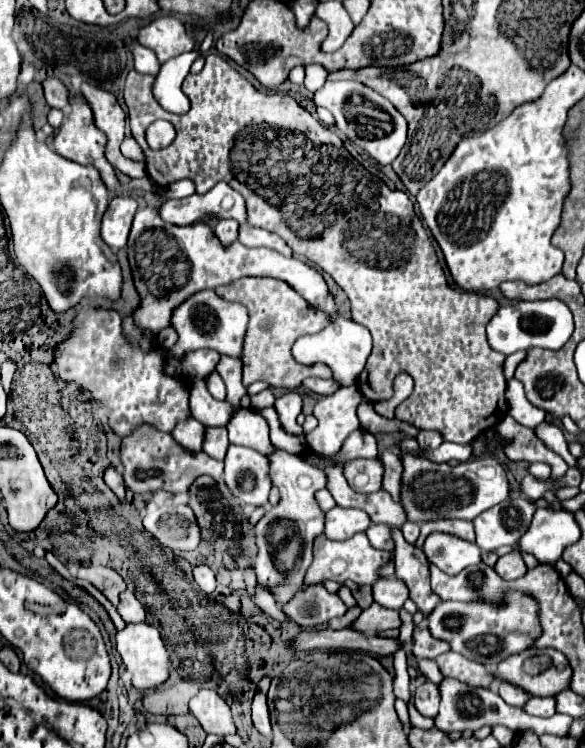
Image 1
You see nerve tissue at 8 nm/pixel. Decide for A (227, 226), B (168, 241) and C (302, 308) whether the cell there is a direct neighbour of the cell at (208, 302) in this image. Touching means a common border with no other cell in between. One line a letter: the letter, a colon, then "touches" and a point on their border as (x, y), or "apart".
A: apart
B: touches (187, 300)
C: touches (247, 313)

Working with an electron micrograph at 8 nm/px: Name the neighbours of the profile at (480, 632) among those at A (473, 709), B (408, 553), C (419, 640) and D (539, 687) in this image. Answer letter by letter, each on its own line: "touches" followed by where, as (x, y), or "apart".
A: apart
B: touches (433, 608)
C: touches (437, 638)
D: touches (510, 655)

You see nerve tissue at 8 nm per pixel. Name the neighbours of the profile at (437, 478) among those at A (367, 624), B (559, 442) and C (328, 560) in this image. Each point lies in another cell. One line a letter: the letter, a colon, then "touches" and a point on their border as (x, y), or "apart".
A: apart
B: apart
C: apart

